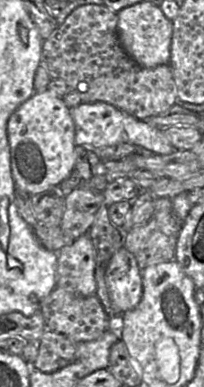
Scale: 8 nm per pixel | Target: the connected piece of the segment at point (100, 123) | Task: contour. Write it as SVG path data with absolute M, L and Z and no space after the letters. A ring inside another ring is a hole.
M82 102L78 106L70 108L70 113L75 125L76 146L100 150L107 146L130 143L142 146L156 155L168 155L175 151L163 129L152 126L106 102Z

